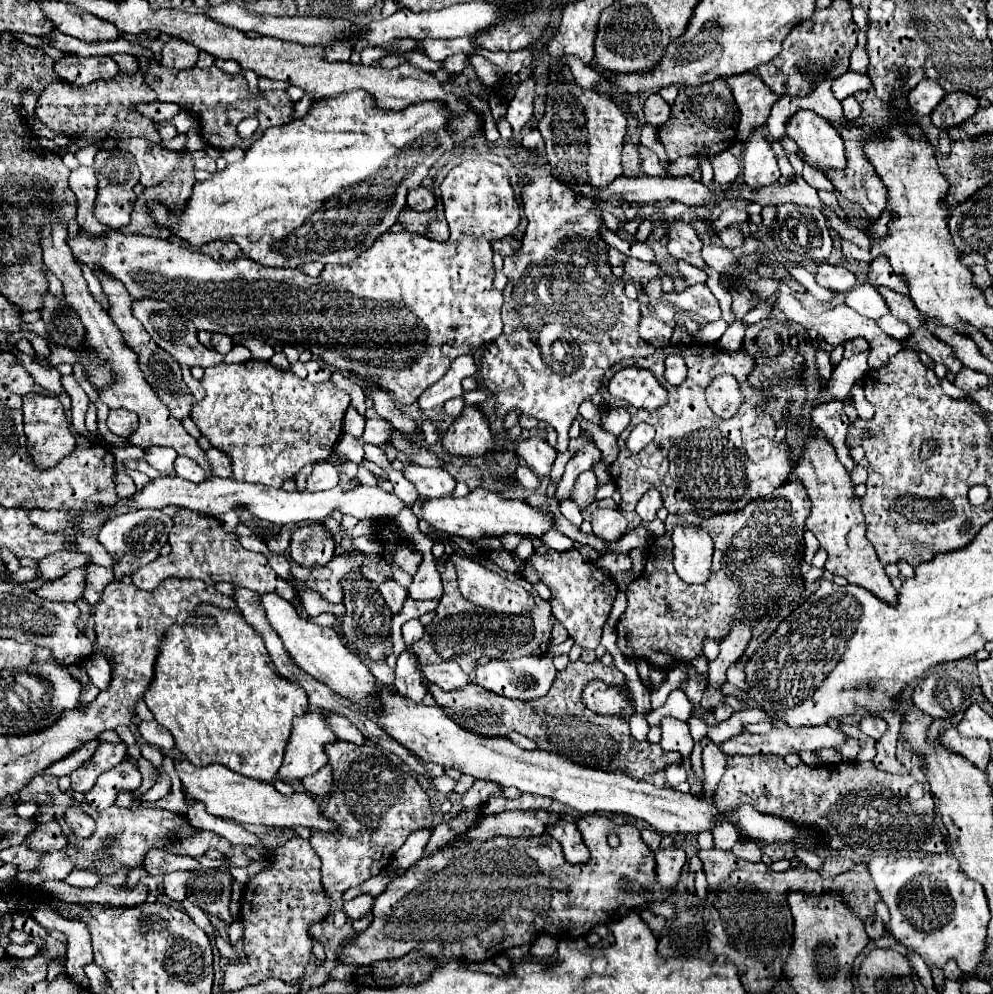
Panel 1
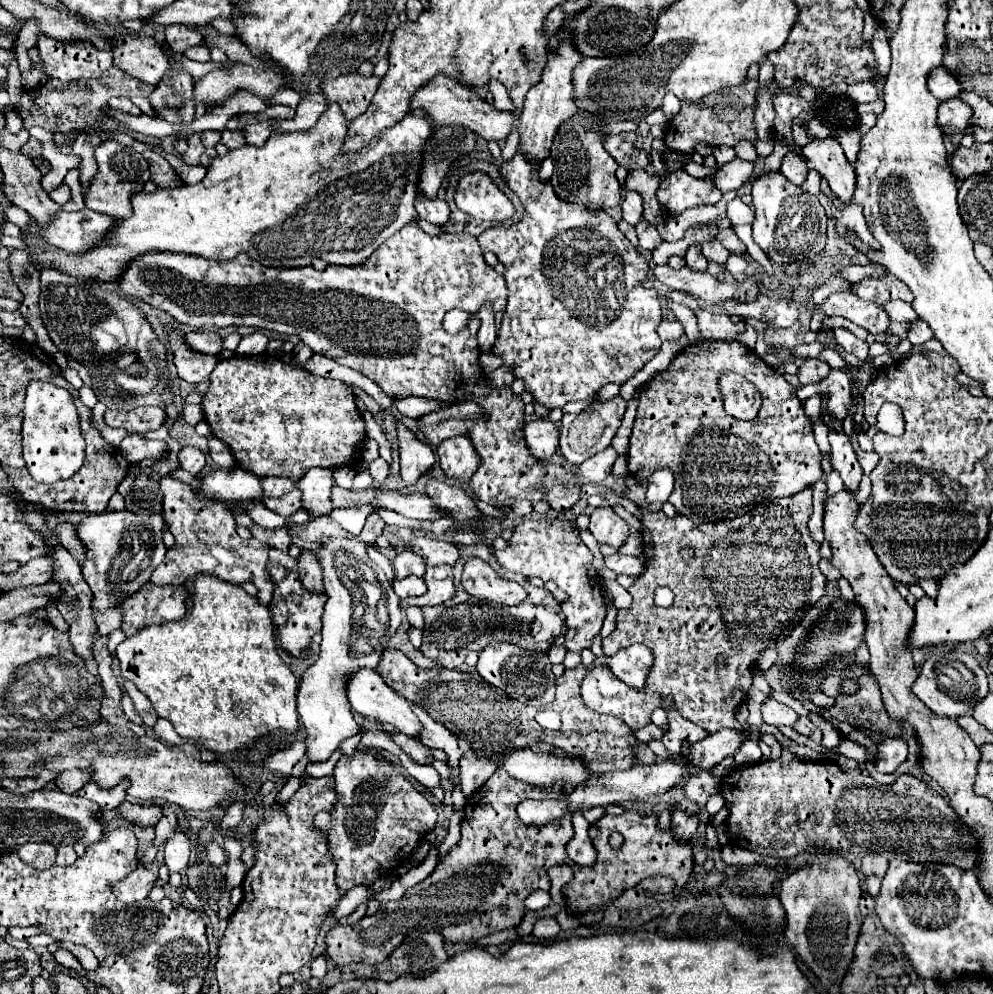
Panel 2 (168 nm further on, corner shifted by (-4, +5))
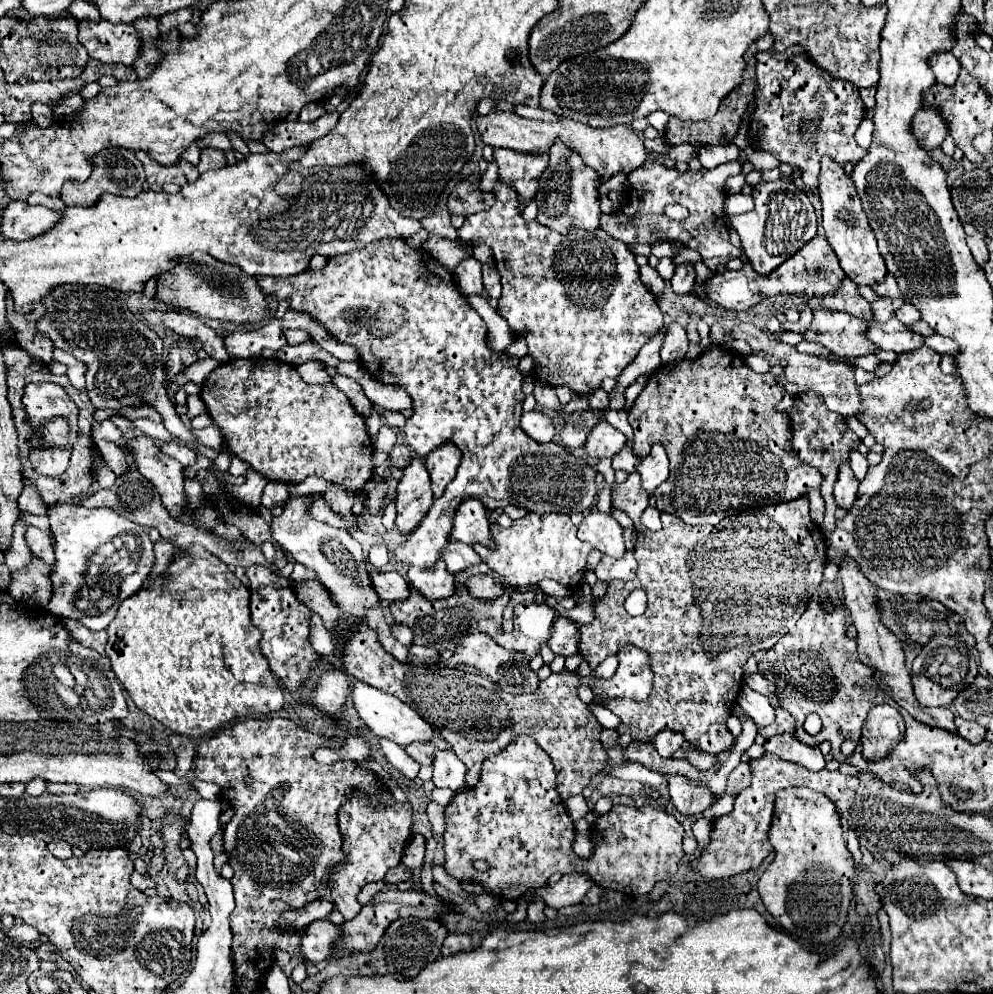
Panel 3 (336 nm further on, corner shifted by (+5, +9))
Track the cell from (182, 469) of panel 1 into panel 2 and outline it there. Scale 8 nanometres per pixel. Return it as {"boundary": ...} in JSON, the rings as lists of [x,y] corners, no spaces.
{"boundary":[[[182,447],[178,459],[180,459],[180,467],[192,475],[198,475],[206,465],[204,453],[198,447]]]}

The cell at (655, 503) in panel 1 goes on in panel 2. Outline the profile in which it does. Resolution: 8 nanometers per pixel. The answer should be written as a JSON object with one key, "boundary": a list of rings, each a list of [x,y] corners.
{"boundary":[[[658,469],[650,479],[648,479],[648,491],[646,491],[646,501],[648,503],[664,503],[668,501],[670,493],[674,487],[674,477],[670,469]]]}

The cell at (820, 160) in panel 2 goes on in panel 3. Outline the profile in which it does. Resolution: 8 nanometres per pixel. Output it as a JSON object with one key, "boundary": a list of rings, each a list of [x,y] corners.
{"boundary":[[[831,157],[821,159],[821,175],[819,175],[819,195],[823,203],[823,229],[825,235],[835,249],[839,263],[847,277],[855,281],[857,285],[869,285],[881,283],[887,275],[887,267],[883,263],[883,257],[877,249],[875,233],[869,225],[869,219],[861,207],[861,201],[857,197],[857,189],[853,181],[845,175],[843,167],[837,165]]]}

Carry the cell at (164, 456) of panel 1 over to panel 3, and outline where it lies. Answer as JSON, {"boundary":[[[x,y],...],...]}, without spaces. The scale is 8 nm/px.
{"boundary":[[[107,419],[107,421],[103,421],[99,428],[92,429],[91,437],[95,444],[104,439],[117,443],[117,445],[121,445],[121,447],[125,447],[125,439],[123,439],[122,433],[109,419]]]}

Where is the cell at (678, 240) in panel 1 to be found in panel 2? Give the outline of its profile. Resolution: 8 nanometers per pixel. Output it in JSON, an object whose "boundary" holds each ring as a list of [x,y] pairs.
{"boundary":[[[690,245],[686,251],[686,265],[696,269],[696,271],[706,271],[706,257],[702,255],[702,247],[700,245]]]}

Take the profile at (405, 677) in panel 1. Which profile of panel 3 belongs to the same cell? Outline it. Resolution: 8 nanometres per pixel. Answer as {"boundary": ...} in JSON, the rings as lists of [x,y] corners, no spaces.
{"boundary":[[[437,751],[433,761],[433,781],[437,787],[459,789],[465,785],[465,765],[453,751]]]}

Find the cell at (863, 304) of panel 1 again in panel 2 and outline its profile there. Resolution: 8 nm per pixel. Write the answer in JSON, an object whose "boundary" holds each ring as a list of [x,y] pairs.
{"boundary":[[[890,301],[890,303],[886,303],[882,309],[888,313],[888,317],[890,317],[892,321],[908,323],[908,321],[914,321],[914,319],[916,319],[914,309],[910,307],[910,303],[904,303],[904,301]]]}

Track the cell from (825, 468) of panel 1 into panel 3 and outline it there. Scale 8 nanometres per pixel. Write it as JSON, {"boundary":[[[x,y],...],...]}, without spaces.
{"boundary":[[[849,557],[839,565],[841,571],[841,581],[843,581],[843,589],[845,589],[845,607],[849,609],[851,613],[851,621],[853,625],[857,627],[857,651],[859,651],[859,659],[877,669],[875,671],[875,679],[877,683],[881,685],[881,689],[885,689],[899,707],[907,709],[907,713],[921,721],[921,723],[927,723],[927,725],[937,725],[937,727],[943,727],[947,731],[955,731],[955,723],[953,723],[953,711],[943,707],[943,709],[927,709],[927,707],[921,707],[913,695],[913,685],[911,685],[911,675],[907,673],[905,669],[905,653],[903,653],[903,645],[901,641],[881,623],[881,617],[879,617],[879,609],[877,609],[877,589],[875,585],[871,585],[871,581],[867,581],[867,577],[863,577],[863,573],[857,569],[855,561],[851,561]]]}

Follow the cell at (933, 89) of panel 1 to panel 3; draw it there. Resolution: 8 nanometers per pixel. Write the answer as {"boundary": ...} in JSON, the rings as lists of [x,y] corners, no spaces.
{"boundary":[[[943,51],[943,53],[933,53],[929,57],[929,65],[935,73],[935,79],[943,85],[953,85],[959,77],[959,69],[961,63],[959,59],[951,53],[951,51]]]}

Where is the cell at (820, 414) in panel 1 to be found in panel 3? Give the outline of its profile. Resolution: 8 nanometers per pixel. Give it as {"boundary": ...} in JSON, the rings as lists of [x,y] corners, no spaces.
{"boundary":[[[843,463],[841,469],[839,469],[839,479],[835,483],[835,501],[837,501],[837,507],[849,511],[851,505],[855,503],[857,487],[859,487],[859,481],[853,475],[849,463]]]}

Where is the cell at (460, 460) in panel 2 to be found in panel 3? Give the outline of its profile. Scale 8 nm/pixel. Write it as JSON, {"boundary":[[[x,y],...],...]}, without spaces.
{"boundary":[[[441,445],[439,449],[431,451],[425,457],[425,469],[429,471],[431,489],[433,489],[435,499],[443,495],[445,487],[455,477],[459,461],[461,461],[461,455],[455,445]]]}

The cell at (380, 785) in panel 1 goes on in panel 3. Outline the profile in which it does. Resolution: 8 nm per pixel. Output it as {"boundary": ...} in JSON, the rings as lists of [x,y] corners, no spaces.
{"boundary":[[[357,795],[339,811],[339,831],[343,835],[343,851],[347,857],[333,869],[329,889],[335,899],[335,907],[341,911],[345,921],[349,921],[361,911],[357,893],[367,883],[381,881],[391,867],[399,865],[407,837],[411,835],[411,805],[395,801],[391,807],[375,809],[367,797]]]}

